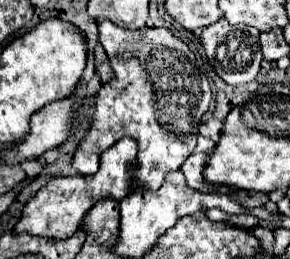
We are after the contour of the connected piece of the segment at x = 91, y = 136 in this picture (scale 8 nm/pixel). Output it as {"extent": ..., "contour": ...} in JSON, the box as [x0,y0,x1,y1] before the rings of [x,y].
{"extent":[73,19,211,191],"contour":[[[103,19],[99,21],[99,43],[109,57],[115,79],[101,85],[95,97],[95,119],[73,157],[73,169],[85,177],[97,173],[101,153],[115,145],[121,137],[131,137],[139,145],[136,166],[131,170],[131,191],[157,191],[163,185],[165,175],[169,171],[177,171],[197,145],[197,125],[211,103],[209,81],[195,65],[197,61],[193,51],[183,41],[173,37],[173,33],[165,27],[143,27],[131,31]]]}

